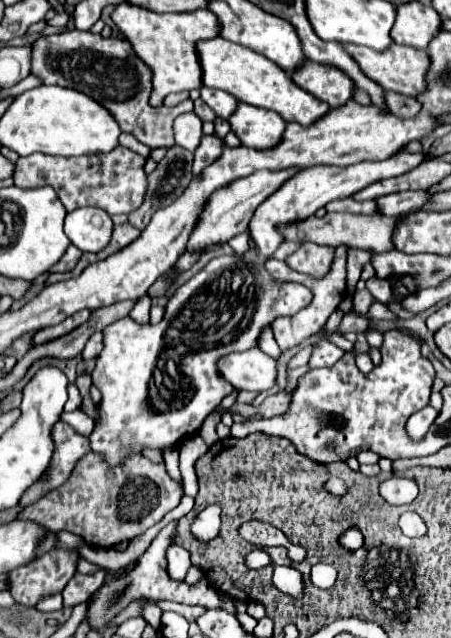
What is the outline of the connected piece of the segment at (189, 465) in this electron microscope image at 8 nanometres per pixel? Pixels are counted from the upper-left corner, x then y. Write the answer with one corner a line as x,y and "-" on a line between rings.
192,435
192,439
186,439
180,449
180,475
182,475
182,487
184,493
194,497
198,493
198,479
196,479
196,461
206,453
206,443
200,435

